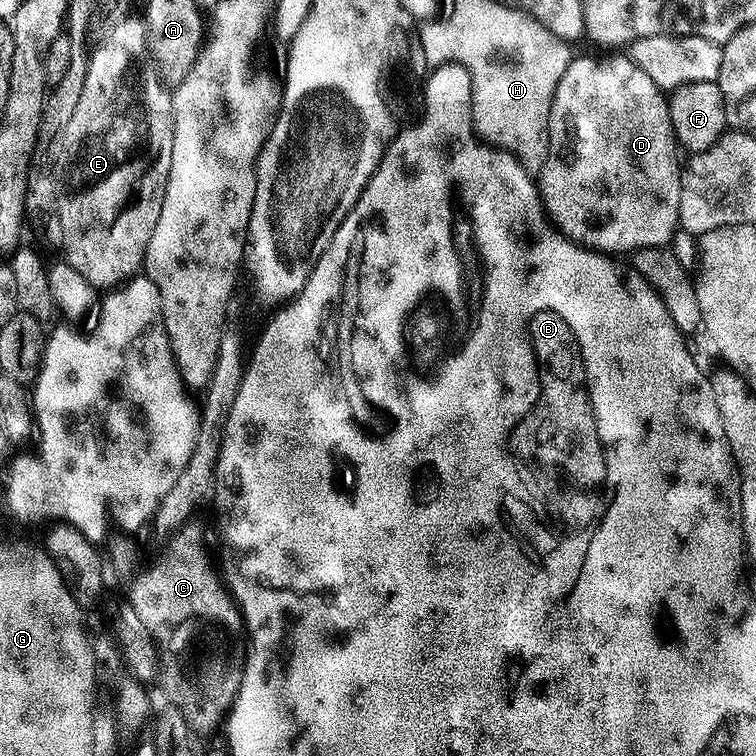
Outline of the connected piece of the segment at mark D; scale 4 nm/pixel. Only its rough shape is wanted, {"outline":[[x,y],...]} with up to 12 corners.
{"outline":[[569,59],[540,203],[601,254],[667,245],[681,169],[637,65]]}

